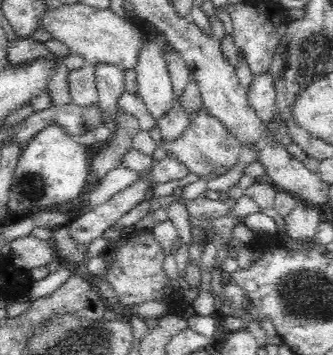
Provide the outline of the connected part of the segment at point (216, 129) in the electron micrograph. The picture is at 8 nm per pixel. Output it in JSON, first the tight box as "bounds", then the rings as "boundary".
{"bounds":[158,108,242,178],"boundary":[[[205,108],[190,114],[189,120],[190,126],[184,130],[180,139],[170,143],[162,141],[158,148],[166,151],[168,156],[176,156],[188,172],[201,178],[206,178],[211,173],[216,173],[219,177],[230,172],[229,170],[238,162],[242,151],[240,141],[228,132],[222,122],[208,115]]]}

